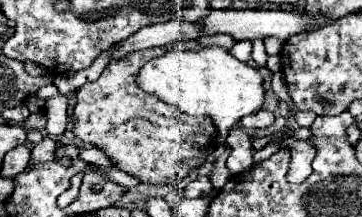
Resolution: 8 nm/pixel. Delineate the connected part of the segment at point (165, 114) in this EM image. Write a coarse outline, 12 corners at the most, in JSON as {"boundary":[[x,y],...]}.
{"boundary":[[198,39],[108,63],[76,93],[74,135],[140,183],[204,165],[212,119],[140,91],[140,67]]}

